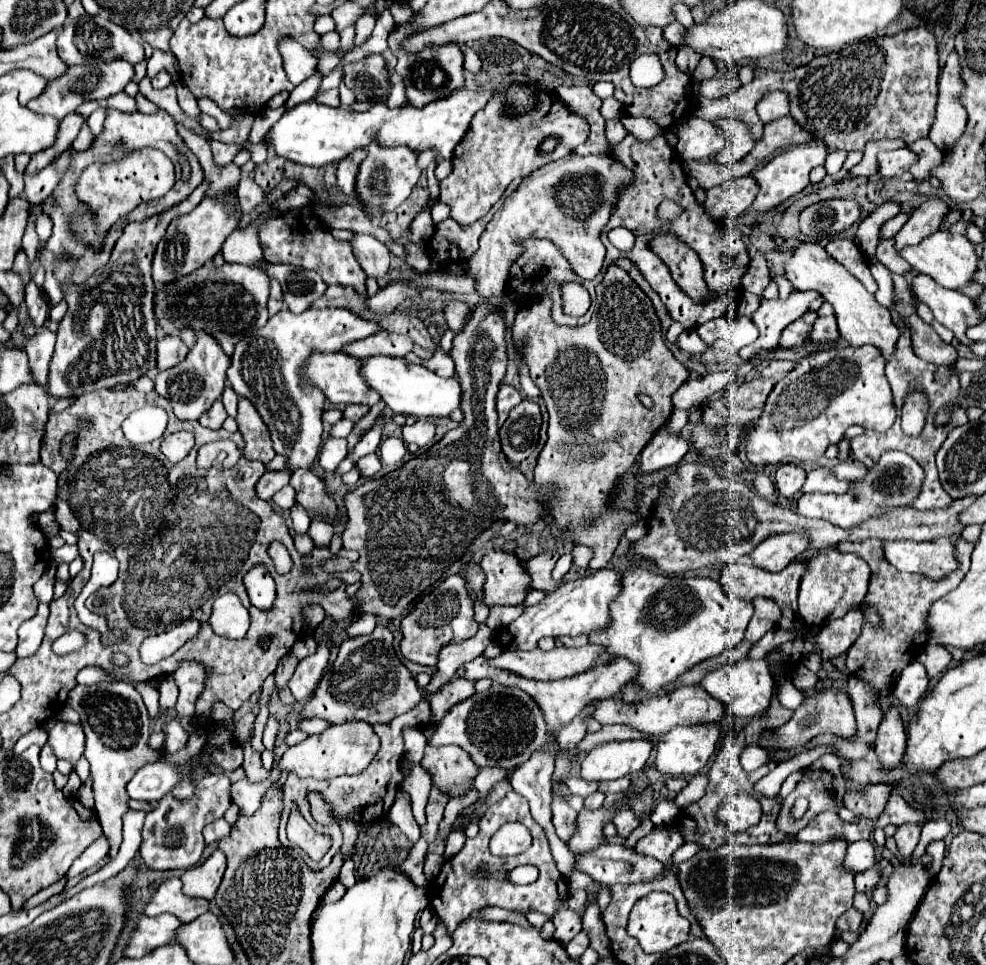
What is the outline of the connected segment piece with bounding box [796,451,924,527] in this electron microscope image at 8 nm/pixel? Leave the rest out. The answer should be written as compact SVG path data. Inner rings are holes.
M886 451L864 477L850 481L850 489L846 493L804 493L798 499L796 509L802 517L824 519L836 527L854 527L856 523L872 519L872 515L884 515L888 507L910 507L916 495L920 495L922 481L924 469L910 455L904 455L902 451Z

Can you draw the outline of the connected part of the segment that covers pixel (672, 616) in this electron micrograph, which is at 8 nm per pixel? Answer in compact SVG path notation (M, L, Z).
M632 563L632 567L622 573L622 591L610 605L610 615L612 625L606 631L592 633L590 643L604 645L608 657L628 657L638 663L640 671L636 679L640 687L650 693L660 693L660 689L666 683L672 683L680 673L740 643L744 639L746 625L752 619L752 601L738 595L726 595L722 585L708 577L672 579L656 575L654 571Z

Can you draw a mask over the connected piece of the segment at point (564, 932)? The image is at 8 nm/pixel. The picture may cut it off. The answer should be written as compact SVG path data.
M566 909L566 911L558 911L554 917L552 917L552 923L556 927L556 933L554 933L554 939L562 945L568 945L582 929L582 917L578 911L572 911L572 909Z

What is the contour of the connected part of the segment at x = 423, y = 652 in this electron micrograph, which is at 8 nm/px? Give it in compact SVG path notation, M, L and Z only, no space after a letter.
M454 575L428 587L428 591L424 591L424 595L416 601L408 617L402 619L400 627L402 627L402 641L400 641L402 655L414 663L434 667L438 651L444 645L466 641L478 631L478 623L474 621L474 609L466 593L464 579Z

